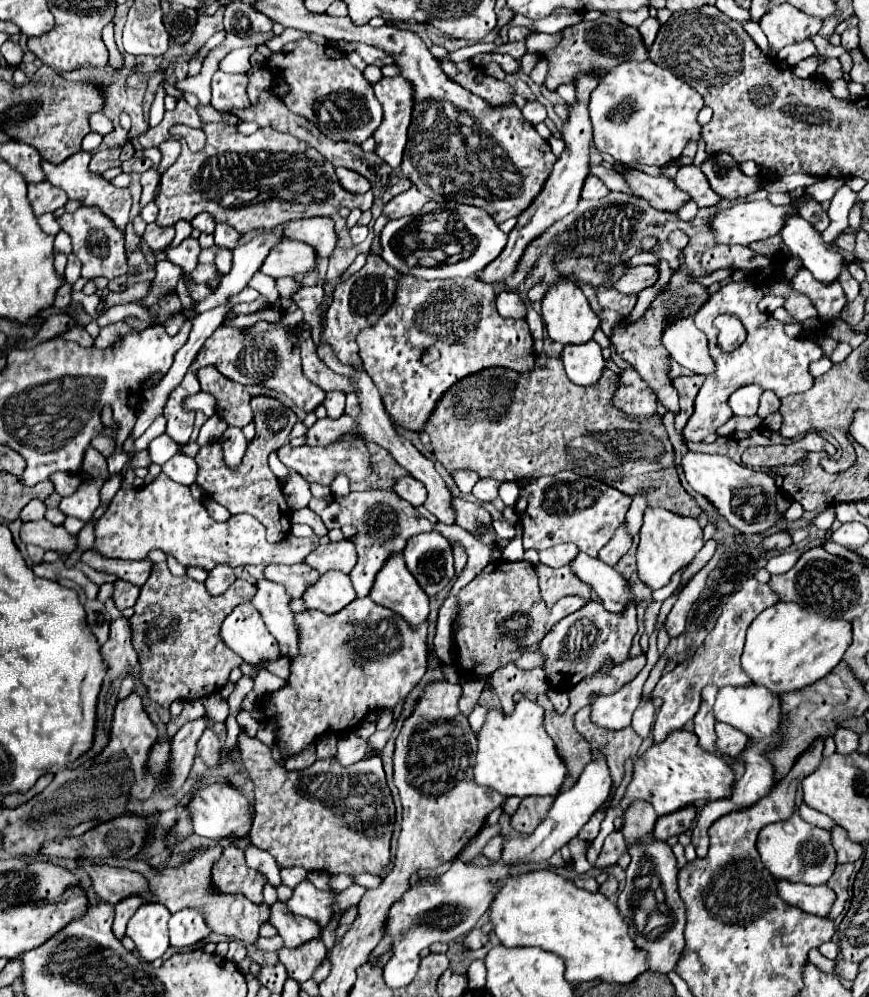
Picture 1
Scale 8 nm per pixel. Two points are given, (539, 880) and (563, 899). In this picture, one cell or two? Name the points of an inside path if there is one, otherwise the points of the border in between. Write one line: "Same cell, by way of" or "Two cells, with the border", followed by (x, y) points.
Same cell, by way of (550, 888)

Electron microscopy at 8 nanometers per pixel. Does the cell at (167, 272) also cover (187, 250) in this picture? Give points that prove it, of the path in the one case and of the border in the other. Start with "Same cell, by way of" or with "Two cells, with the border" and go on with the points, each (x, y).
Two cells, with the border (167, 260), (170, 260), (172, 263), (174, 263), (174, 265), (178, 265), (178, 267), (181, 267), (184, 273)

